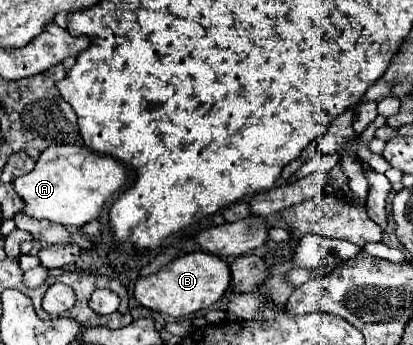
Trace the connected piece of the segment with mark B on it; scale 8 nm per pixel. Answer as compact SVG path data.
M195 250L175 258L157 274L139 278L133 294L135 294L135 300L149 310L169 314L173 318L183 318L197 310L213 306L225 294L229 284L231 284L231 272L227 262L215 254Z

